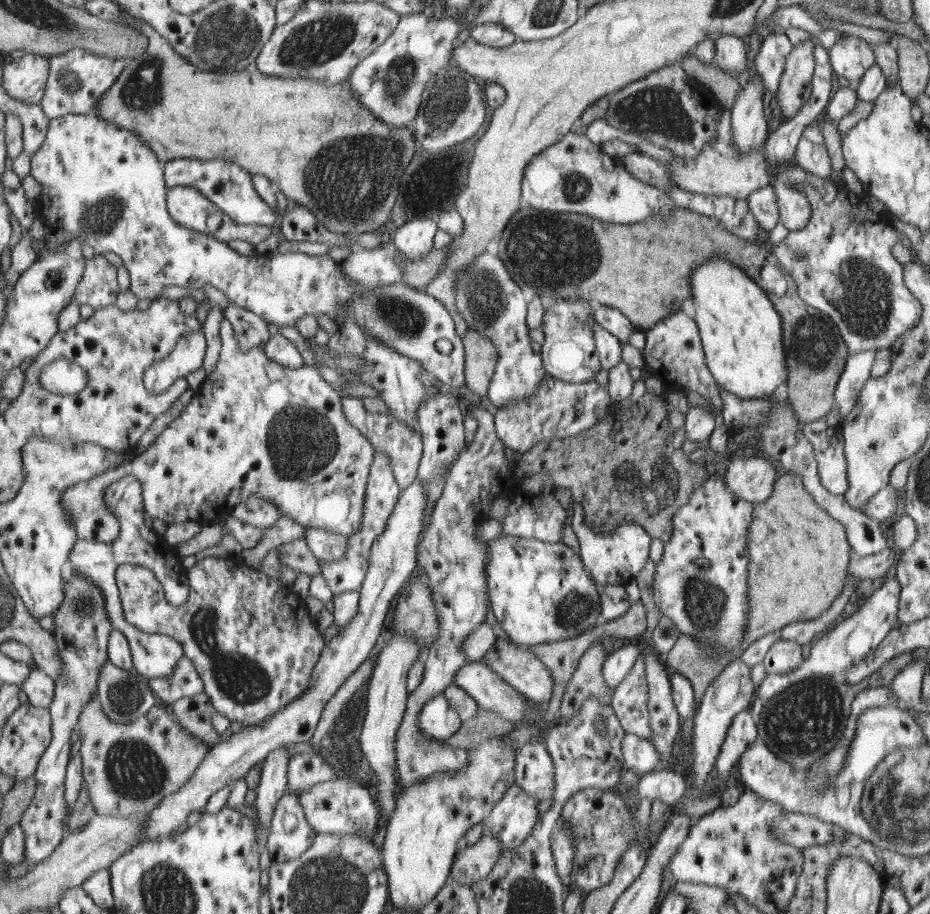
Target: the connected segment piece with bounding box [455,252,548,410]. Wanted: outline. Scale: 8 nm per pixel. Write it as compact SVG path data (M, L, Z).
M483 252L459 270L455 286L455 308L467 328L474 328L478 334L490 336L496 344L498 361L492 376L488 398L496 410L512 405L518 399L528 399L537 390L540 380L548 376L541 354L534 353L530 345L527 325L528 304L521 286L503 266L500 256Z

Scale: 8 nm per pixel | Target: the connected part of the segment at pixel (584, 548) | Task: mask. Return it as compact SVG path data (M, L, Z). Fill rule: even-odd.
M574 500L572 505L574 516L569 520L572 529L580 542L580 556L584 560L591 576L604 586L625 587L638 572L646 566L649 560L649 548L651 536L640 524L632 524L630 520L624 521L618 527L606 532L606 530L592 530L593 527L585 524L584 505Z

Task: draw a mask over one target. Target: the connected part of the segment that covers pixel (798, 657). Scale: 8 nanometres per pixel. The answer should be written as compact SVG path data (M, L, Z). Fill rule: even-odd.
M777 640L764 655L763 665L767 674L786 674L791 669L798 668L802 664L802 645L796 641Z

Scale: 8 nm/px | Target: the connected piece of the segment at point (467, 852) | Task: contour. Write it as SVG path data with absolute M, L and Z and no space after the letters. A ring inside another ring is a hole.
M489 831L484 832L478 842L459 851L450 877L458 883L472 886L474 881L487 878L499 860L501 850L504 850L504 844Z

